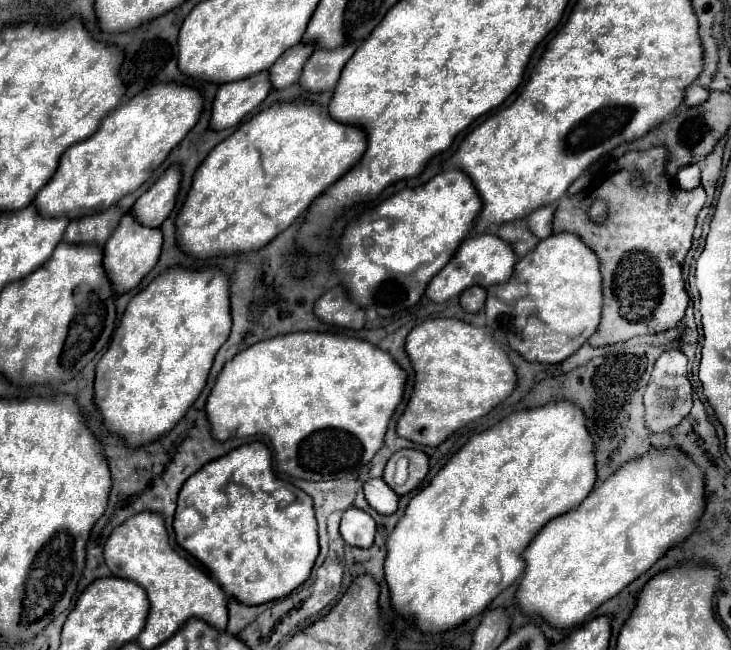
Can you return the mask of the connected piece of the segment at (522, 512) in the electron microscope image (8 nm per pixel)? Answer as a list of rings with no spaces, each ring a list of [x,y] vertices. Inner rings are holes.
[[[556,401],[556,403],[548,403],[542,407],[534,407],[534,409],[524,409],[524,411],[516,411],[508,417],[504,417],[500,423],[492,425],[490,429],[482,431],[482,433],[474,433],[466,445],[462,445],[458,449],[458,453],[454,453],[450,457],[450,461],[436,473],[436,477],[430,481],[428,487],[424,487],[418,495],[414,495],[408,503],[408,509],[404,513],[404,517],[398,521],[396,529],[392,531],[390,539],[388,539],[388,557],[384,563],[384,573],[386,573],[386,583],[390,587],[392,593],[392,605],[402,613],[402,615],[412,615],[416,625],[426,631],[426,633],[440,633],[440,631],[448,631],[456,625],[460,625],[462,621],[482,613],[496,595],[500,595],[506,587],[510,587],[522,573],[524,573],[524,549],[530,545],[530,541],[534,539],[534,535],[554,517],[554,515],[562,515],[570,509],[574,509],[594,487],[596,481],[596,445],[592,441],[592,435],[586,429],[586,415],[584,411],[572,403],[572,401]]]

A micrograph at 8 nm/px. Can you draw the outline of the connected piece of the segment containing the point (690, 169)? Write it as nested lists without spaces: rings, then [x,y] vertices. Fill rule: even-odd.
[[[686,165],[676,173],[676,183],[684,189],[694,189],[700,185],[700,167],[698,165]]]

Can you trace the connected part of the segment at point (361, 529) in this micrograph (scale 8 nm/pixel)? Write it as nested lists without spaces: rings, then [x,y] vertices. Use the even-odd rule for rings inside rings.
[[[348,507],[342,515],[340,535],[344,537],[344,541],[348,545],[370,547],[374,543],[374,535],[376,535],[376,523],[366,511]]]

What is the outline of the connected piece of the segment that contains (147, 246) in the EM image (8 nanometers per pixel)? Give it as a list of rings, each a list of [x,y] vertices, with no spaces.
[[[126,213],[120,219],[116,231],[110,235],[108,243],[104,245],[104,267],[112,283],[116,283],[118,295],[134,289],[142,281],[142,277],[156,265],[160,257],[160,247],[162,247],[162,231],[158,227],[142,225],[140,221],[134,219],[132,213]]]

